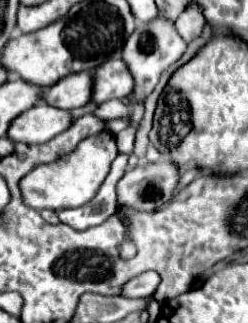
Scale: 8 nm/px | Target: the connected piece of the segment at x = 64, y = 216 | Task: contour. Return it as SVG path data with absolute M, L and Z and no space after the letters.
M119 154L117 160L111 164L111 170L109 170L105 182L101 184L97 196L79 208L59 212L59 220L77 230L85 230L87 226L97 226L97 224L105 222L107 216L111 212L115 212L115 208L117 208L115 186L119 182L119 178L125 174L127 160L129 160L129 154Z

